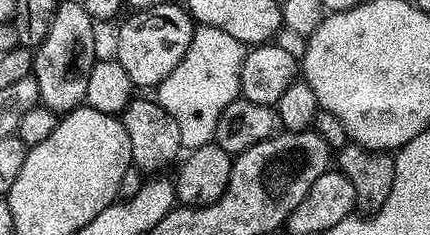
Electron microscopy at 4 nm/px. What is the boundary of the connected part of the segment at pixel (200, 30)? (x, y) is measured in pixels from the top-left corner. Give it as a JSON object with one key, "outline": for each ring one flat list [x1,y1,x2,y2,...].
{"outline":[[196,27,185,58,177,62,173,74,162,80,157,89,157,101,177,122,184,149,192,150,214,141,221,110,225,110,229,102,240,99,241,62,247,54,248,49,233,38,233,34,216,28]]}

